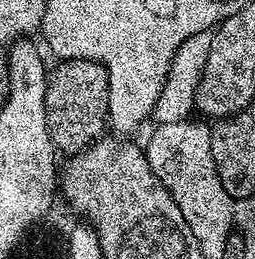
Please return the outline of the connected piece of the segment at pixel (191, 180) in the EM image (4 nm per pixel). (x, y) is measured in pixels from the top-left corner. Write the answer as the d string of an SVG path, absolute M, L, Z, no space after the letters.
M184 120L177 124L158 124L145 141L149 168L174 196L194 238L223 238L232 233L234 199L230 198L213 160L211 126L206 121Z

